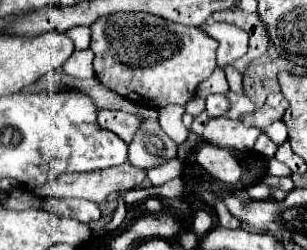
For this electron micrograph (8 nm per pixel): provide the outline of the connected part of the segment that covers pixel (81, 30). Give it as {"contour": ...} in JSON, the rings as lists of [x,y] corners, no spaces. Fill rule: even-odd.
{"contour":[[[75,27],[75,29],[69,29],[67,31],[67,37],[73,39],[73,45],[75,49],[87,49],[89,43],[91,43],[91,29],[89,27]]]}

